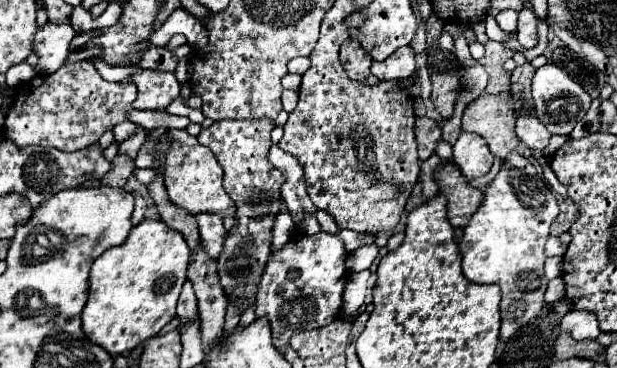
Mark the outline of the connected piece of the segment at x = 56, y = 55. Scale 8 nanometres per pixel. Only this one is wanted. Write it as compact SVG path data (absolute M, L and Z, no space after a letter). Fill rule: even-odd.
M48 22L38 29L34 37L34 52L40 58L36 66L38 74L52 74L64 64L70 53L70 42L75 36L76 32L70 24Z

